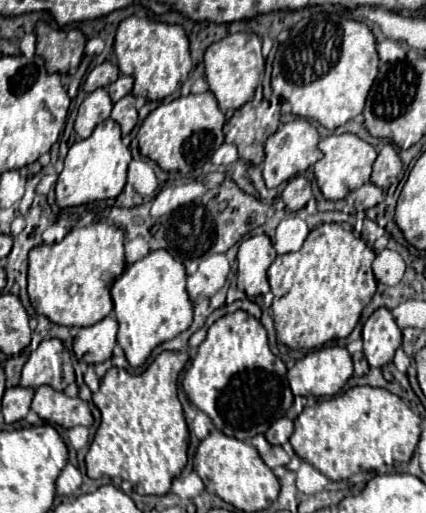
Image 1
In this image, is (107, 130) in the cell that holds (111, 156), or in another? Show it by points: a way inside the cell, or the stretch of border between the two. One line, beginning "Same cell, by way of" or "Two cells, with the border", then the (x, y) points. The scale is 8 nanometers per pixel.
Same cell, by way of (106, 153)

